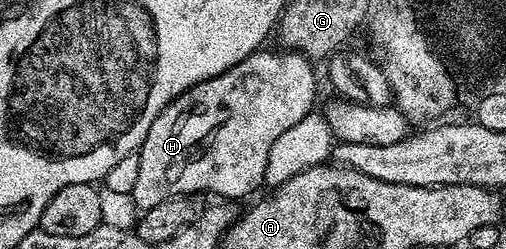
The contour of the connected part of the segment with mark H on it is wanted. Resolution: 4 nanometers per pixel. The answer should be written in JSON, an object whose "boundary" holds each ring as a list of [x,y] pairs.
{"boundary":[[[269,49],[248,54],[227,72],[191,87],[163,108],[155,124],[151,124],[139,151],[139,177],[131,195],[132,205],[134,202],[138,211],[149,210],[170,194],[204,192],[206,195],[218,194],[216,197],[221,200],[238,200],[247,197],[252,190],[262,188],[271,146],[287,128],[314,113],[313,101],[317,98],[314,63],[304,54]]]}

